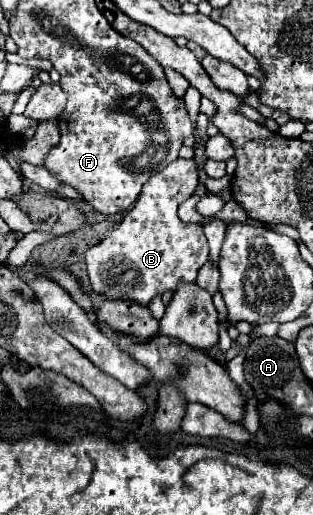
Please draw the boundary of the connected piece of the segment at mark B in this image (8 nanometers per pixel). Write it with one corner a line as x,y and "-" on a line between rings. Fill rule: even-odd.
177,158
165,170
157,172
143,186
137,204
127,212
123,222
109,238
87,250
87,272
97,292
107,298
129,298
147,306
153,296
175,290
179,280
193,282
199,268
207,262
209,246
203,228
185,224
177,216
177,208
197,188
199,174
195,160

